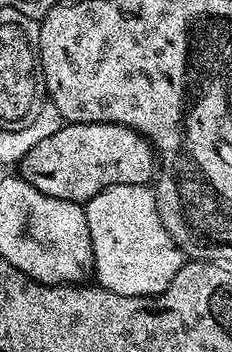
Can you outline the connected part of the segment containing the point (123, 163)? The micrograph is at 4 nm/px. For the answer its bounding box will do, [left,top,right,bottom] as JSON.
[18,122,158,205]

